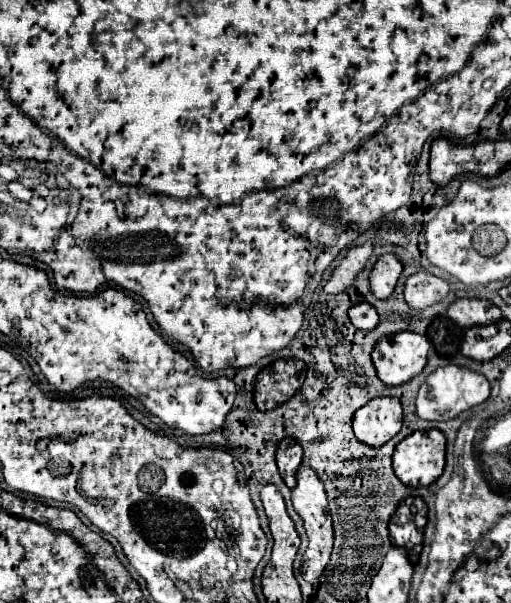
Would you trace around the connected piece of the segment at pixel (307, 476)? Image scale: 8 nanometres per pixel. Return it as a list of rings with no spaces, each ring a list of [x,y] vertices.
[[[300,467],[296,473],[296,487],[292,489],[292,505],[296,509],[296,513],[304,519],[304,529],[308,533],[310,545],[304,553],[304,563],[302,563],[302,577],[308,583],[316,583],[318,577],[322,575],[322,571],[326,569],[328,561],[330,561],[330,553],[332,553],[332,545],[334,545],[334,529],[332,529],[332,517],[328,515],[328,503],[326,503],[326,491],[324,491],[324,483],[318,479],[318,475],[310,469],[310,467]]]

